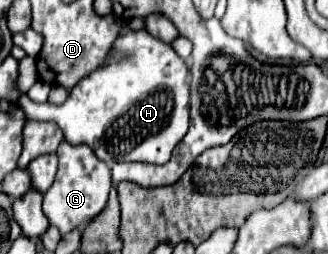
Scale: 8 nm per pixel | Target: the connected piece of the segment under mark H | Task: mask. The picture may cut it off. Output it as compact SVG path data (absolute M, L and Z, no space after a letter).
M145 31L119 35L115 55L119 59L85 77L63 105L35 103L27 95L21 95L17 105L33 121L55 123L71 145L89 145L107 165L119 161L163 165L189 127L189 67L171 45Z

